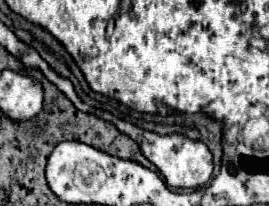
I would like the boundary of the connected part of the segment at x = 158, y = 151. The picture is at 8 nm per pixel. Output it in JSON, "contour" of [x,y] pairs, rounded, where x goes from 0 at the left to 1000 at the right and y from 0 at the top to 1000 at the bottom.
{"contour":[[[535,631],[528,680],[513,699],[520,699],[520,738],[535,748],[535,767],[558,777],[587,816],[587,835],[602,835],[625,903],[743,913],[743,903],[773,893],[773,874],[788,854],[788,748],[758,689],[721,689],[721,680],[699,680],[662,650],[595,660],[595,650],[565,650],[565,641]]]}

